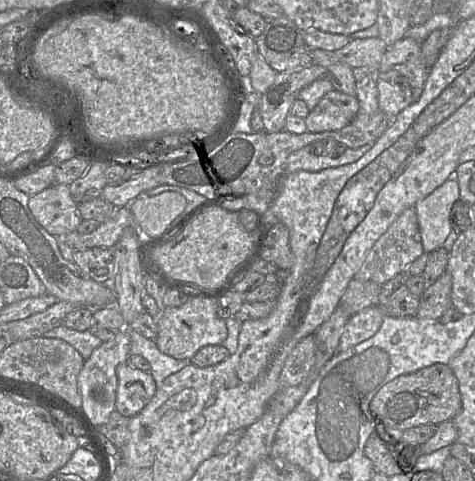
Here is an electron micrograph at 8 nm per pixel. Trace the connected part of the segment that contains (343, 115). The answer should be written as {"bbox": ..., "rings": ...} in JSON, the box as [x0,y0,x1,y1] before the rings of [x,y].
{"bbox":[305,89,359,133],"rings":[[[334,89],[325,94],[305,118],[307,131],[320,133],[340,130],[354,119],[359,110],[356,96]]]}

